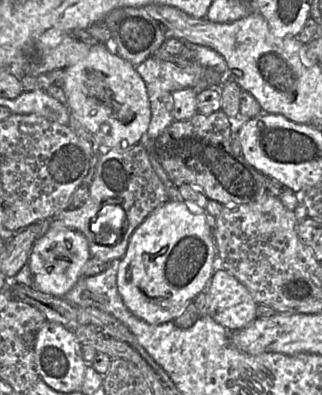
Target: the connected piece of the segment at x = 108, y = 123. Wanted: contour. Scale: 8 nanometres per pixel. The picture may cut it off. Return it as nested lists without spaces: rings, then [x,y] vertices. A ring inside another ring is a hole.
[[[97,43],[86,57],[67,67],[62,89],[70,114],[95,136],[101,154],[139,144],[148,130],[151,110],[146,85],[136,67],[118,56],[110,43]]]

